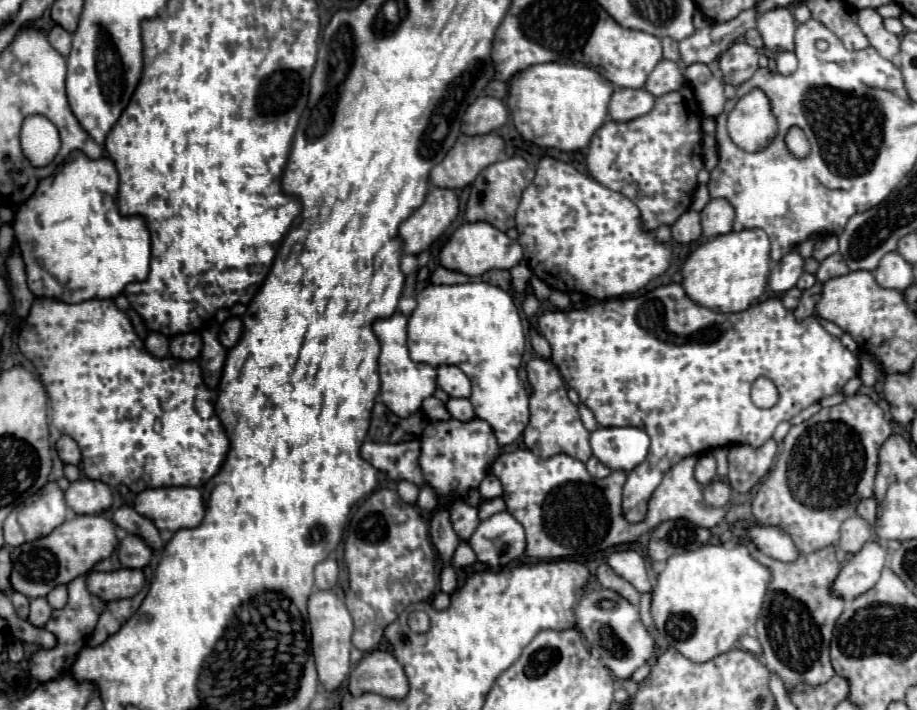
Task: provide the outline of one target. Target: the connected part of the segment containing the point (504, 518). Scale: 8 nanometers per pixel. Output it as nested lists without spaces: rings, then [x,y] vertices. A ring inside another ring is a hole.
[[[503,511],[481,521],[469,545],[483,565],[503,569],[525,553],[525,531],[511,513]]]

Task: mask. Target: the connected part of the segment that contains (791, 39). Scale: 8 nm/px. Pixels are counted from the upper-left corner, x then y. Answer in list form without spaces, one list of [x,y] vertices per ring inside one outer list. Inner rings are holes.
[[[771,9],[757,17],[757,31],[769,51],[793,51],[795,49],[795,17],[791,9]]]

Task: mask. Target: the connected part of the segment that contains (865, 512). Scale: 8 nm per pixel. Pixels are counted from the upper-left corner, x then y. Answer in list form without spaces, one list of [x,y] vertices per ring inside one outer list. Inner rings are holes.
[[[871,497],[871,499],[863,499],[857,507],[857,515],[861,515],[863,519],[867,519],[869,523],[875,523],[875,517],[877,517],[877,501]]]

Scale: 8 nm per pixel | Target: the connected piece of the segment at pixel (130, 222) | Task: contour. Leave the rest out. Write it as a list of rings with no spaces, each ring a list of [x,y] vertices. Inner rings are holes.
[[[73,151],[63,167],[51,179],[39,181],[35,193],[21,205],[13,227],[27,267],[27,283],[35,297],[55,297],[67,303],[113,299],[121,295],[127,283],[147,279],[151,235],[141,215],[125,217],[119,213],[117,187],[117,169],[109,157],[87,159],[83,151]]]

